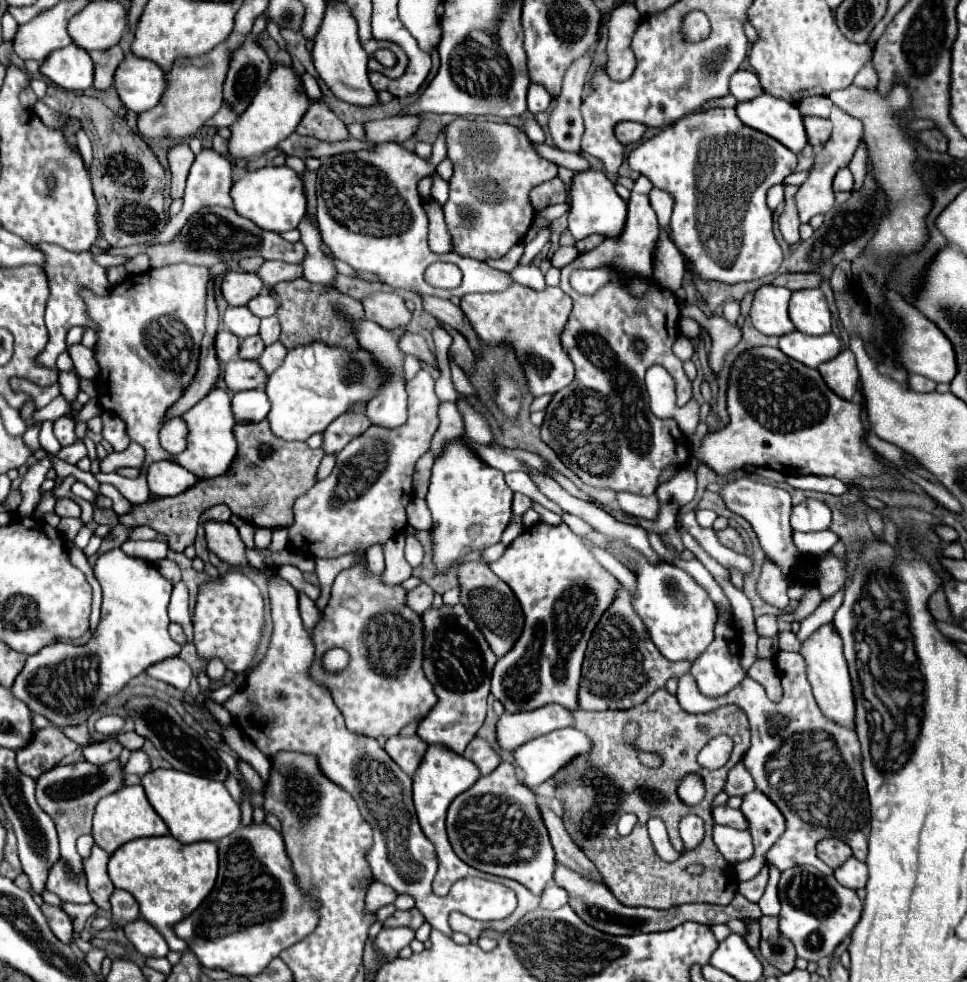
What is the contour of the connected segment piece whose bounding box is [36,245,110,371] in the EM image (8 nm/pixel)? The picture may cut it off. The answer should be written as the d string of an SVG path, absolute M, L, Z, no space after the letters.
M38 245L38 249L42 249L46 253L46 257L50 257L50 265L46 267L46 273L50 279L52 295L50 295L50 301L46 307L46 327L50 331L50 341L48 341L44 353L40 353L36 361L50 371L58 371L56 357L66 349L64 339L66 339L68 329L74 325L86 323L86 313L82 313L82 301L78 301L78 285L90 285L90 289L94 289L94 293L106 293L106 289L110 289L110 283L106 279L106 269L96 263L95 255L90 250L72 253L66 249L58 249L58 245Z

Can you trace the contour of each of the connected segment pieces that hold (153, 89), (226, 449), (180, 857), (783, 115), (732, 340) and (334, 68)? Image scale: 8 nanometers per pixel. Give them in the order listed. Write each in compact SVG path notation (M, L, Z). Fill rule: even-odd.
M128 55L114 73L114 87L126 109L148 111L162 95L164 71L154 61Z
M212 389L198 405L194 405L190 411L182 415L182 419L188 425L188 447L186 453L174 455L174 461L188 471L192 471L196 477L218 477L230 469L230 463L236 455L236 445L226 445L226 441L236 441L232 435L234 417L230 409L230 395L224 389Z
M172 835L146 837L124 843L114 851L108 861L108 875L116 889L124 889L134 895L140 905L140 915L150 921L172 951L186 951L188 945L174 933L174 925L186 919L214 887L218 873L216 843L200 841L184 845Z
M762 93L760 97L738 103L736 113L744 125L774 137L796 155L808 145L798 107L780 97Z
M681 309L682 317L690 317L695 319L710 335L712 339L712 347L710 347L710 367L712 371L720 373L726 361L726 355L730 353L732 347L738 345L738 341L742 339L742 331L738 325L730 325L724 317L706 317L700 309Z
M328 1L326 15L322 21L320 31L314 37L314 49L312 49L314 65L322 81L328 85L328 89L334 93L336 99L358 105L358 107L370 107L378 105L378 91L372 87L368 79L368 55L364 53L358 33L356 33L356 21L350 17L350 11L342 3Z

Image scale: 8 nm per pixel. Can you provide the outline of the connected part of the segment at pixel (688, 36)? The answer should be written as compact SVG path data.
M690 11L682 19L682 35L686 41L704 41L710 35L710 23L708 17L702 11Z

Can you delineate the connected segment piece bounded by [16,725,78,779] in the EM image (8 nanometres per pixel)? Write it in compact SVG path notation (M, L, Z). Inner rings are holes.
M50 725L44 729L34 729L34 737L30 739L28 745L18 749L18 769L22 773L38 779L42 773L52 769L54 765L60 763L66 755L72 755L78 747L72 739L68 739L58 727Z

